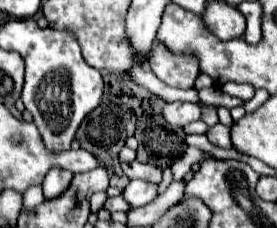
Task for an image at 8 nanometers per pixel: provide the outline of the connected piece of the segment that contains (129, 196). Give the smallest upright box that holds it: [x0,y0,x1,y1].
[123,181,157,209]

